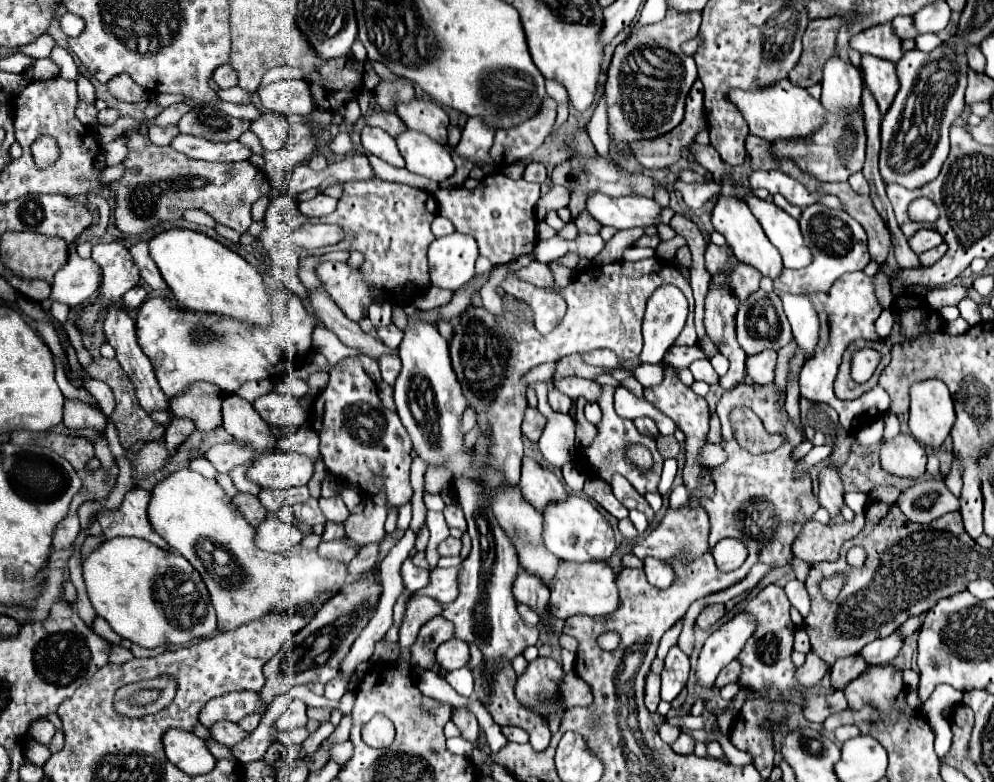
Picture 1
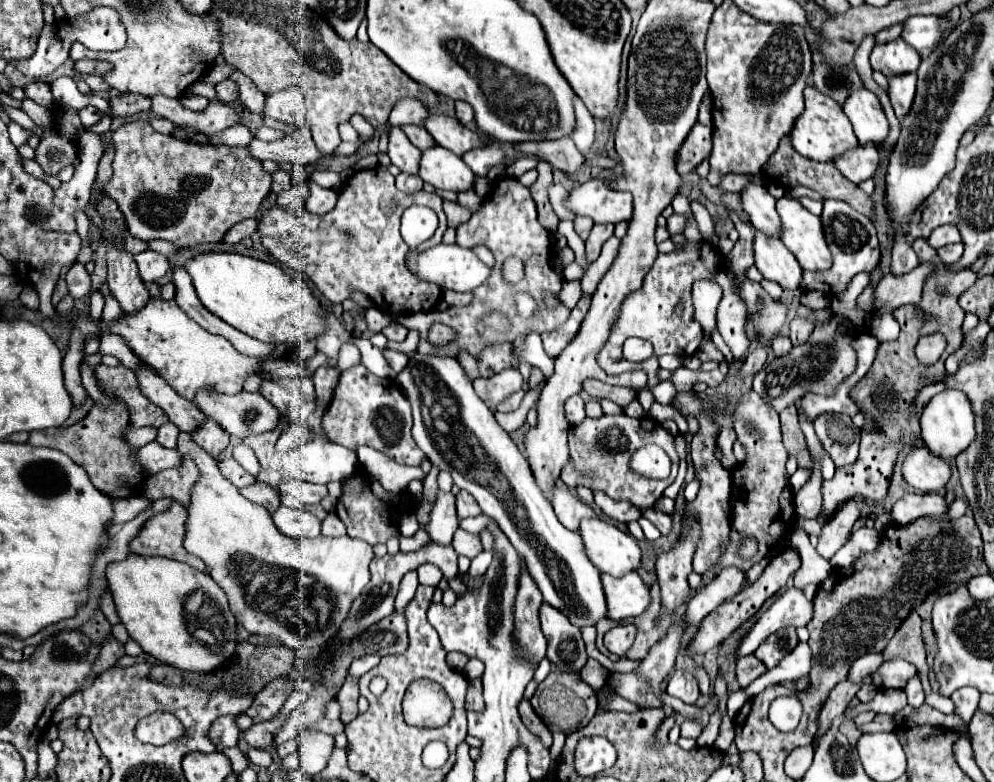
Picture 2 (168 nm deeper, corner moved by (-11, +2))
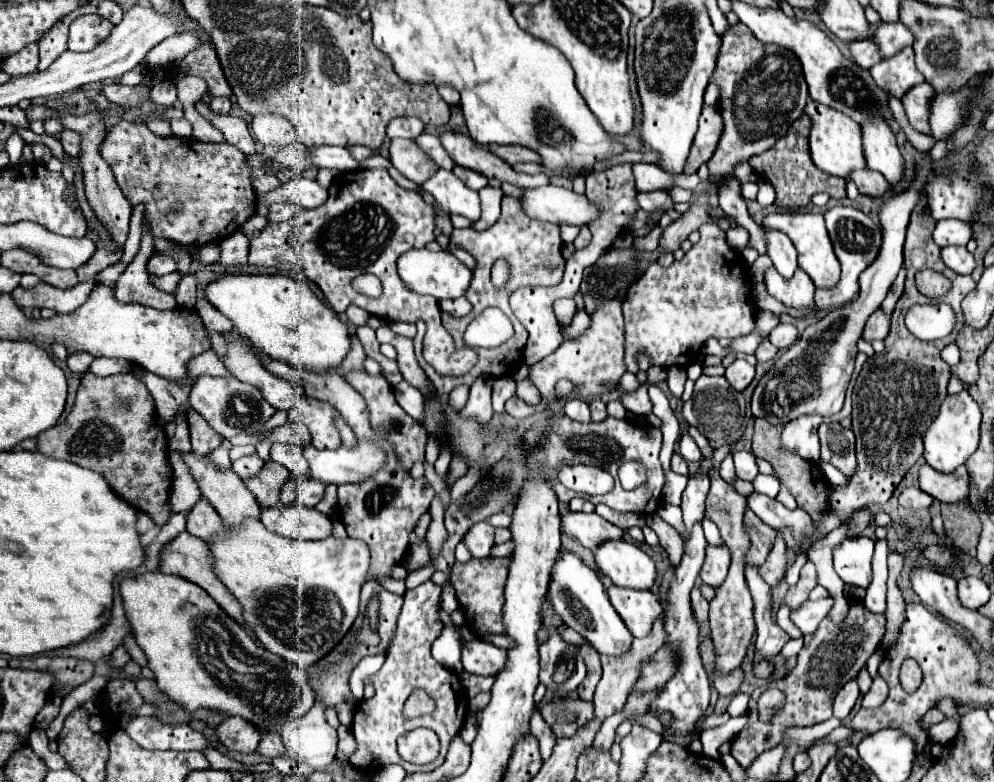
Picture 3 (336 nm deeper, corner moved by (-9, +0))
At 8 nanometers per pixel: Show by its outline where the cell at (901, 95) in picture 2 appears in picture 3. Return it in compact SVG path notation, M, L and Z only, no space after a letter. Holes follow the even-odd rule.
M921 83L907 91L907 95L903 97L903 107L909 123L913 125L913 129L927 135L931 133L927 123L927 115L931 115L931 91L933 87L929 83Z

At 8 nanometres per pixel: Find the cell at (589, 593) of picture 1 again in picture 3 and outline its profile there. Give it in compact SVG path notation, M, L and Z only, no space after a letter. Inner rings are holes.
M609 587L611 605L635 637L647 637L655 619L661 617L663 607L651 591L633 591L623 587Z

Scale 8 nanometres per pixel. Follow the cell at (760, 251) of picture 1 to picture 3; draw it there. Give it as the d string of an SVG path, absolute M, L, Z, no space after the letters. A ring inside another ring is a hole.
M771 267L765 273L765 285L767 285L767 291L775 299L779 299L785 307L793 307L793 309L815 307L815 301L813 301L815 285L811 283L811 277L801 269L797 269L791 279L785 279L775 271L775 267Z

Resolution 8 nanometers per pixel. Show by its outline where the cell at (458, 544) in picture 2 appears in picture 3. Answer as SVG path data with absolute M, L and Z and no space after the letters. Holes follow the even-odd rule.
M475 523L469 533L463 537L467 549L473 553L473 557L487 557L491 547L495 545L495 529L487 523Z

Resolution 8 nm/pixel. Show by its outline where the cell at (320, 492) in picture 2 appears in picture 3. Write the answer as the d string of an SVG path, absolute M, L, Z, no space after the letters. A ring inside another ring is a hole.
M313 479L297 483L297 497L299 497L301 505L305 505L305 507L315 507L321 501L323 493L325 493L325 483L319 483Z

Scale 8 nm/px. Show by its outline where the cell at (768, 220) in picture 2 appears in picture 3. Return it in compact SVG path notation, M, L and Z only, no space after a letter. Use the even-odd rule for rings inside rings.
M765 229L765 237L767 237L767 255L771 257L775 269L783 277L791 279L791 275L799 267L797 265L797 251L795 251L791 239L785 233L775 231L775 229Z

